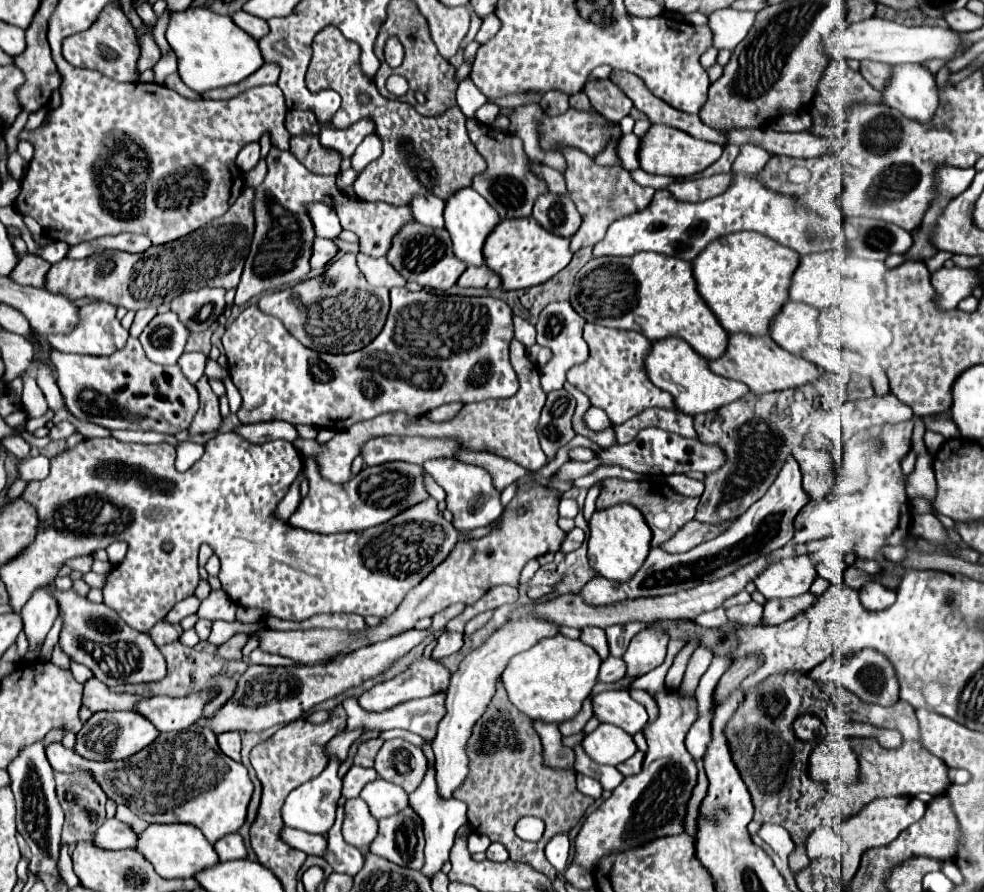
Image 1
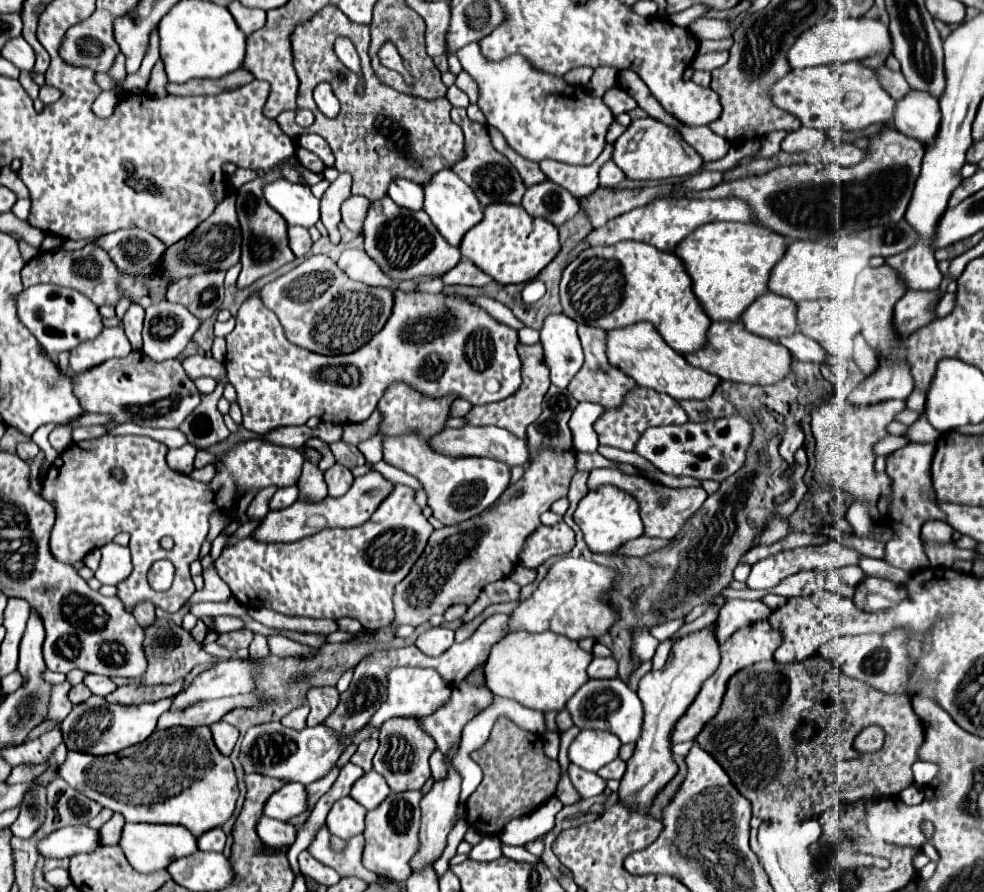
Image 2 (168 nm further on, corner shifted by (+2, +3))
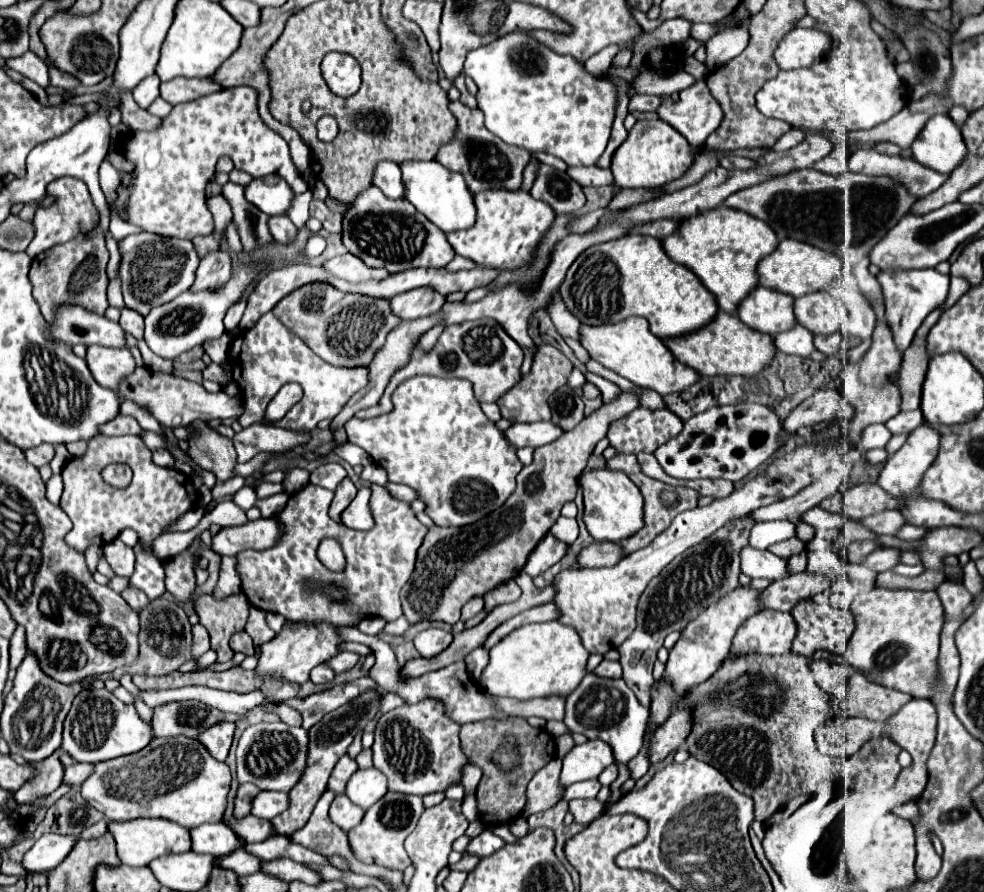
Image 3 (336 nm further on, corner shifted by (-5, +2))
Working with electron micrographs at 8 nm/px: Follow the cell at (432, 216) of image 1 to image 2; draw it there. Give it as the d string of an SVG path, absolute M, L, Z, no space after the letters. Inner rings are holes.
M397 179L389 185L387 193L397 205L411 209L411 211L421 211L423 209L423 191L421 185L407 181L407 179Z

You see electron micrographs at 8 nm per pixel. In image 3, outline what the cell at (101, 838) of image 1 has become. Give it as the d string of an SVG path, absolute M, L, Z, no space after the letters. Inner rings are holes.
M44 834L36 844L24 854L22 866L24 870L50 870L60 864L66 854L72 850L74 842L78 838L74 836L60 836L60 834Z

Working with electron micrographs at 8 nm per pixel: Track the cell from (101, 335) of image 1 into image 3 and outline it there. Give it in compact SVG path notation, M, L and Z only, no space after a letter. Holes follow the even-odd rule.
M90 346L86 362L96 382L110 390L118 390L120 382L136 368L134 358L128 350L104 348L104 346Z

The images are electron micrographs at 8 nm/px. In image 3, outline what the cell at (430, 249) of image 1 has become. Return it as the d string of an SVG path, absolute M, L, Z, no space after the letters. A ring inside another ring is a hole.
M376 186L366 188L350 202L342 216L342 244L370 268L386 268L390 274L408 268L444 268L454 250L446 234L420 214L408 200L392 200Z

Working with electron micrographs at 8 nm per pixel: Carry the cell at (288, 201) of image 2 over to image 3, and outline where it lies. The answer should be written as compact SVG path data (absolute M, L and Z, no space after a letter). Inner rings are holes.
M264 176L244 186L244 198L262 212L266 212L268 216L272 216L286 214L294 194L280 176Z

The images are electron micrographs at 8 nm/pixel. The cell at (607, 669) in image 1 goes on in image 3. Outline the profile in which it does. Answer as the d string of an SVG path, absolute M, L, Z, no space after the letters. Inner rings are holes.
M602 660L598 664L598 668L594 670L596 676L602 676L602 678L622 678L622 666L620 662L610 662L610 660Z

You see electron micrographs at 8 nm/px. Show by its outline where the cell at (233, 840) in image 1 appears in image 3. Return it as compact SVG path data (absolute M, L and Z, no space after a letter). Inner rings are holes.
M222 822L202 824L200 828L192 828L190 840L192 840L192 852L198 852L198 854L226 856L232 850L240 848L240 840Z

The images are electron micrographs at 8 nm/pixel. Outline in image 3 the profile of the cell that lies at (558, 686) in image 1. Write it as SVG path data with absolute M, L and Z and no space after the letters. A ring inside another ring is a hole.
M560 622L524 624L504 636L492 650L490 662L482 670L480 686L492 696L530 700L544 696L568 696L586 674L588 652L574 628Z

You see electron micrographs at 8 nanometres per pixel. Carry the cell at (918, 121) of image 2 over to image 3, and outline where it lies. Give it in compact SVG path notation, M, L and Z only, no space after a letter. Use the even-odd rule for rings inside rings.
M942 114L928 120L912 144L914 160L940 174L950 174L968 156L960 128Z

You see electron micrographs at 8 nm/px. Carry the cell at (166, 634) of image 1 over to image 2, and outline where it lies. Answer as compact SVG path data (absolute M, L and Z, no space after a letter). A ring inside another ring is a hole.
M145 601L145 603L139 603L137 607L135 607L135 611L133 611L133 617L137 619L137 623L145 629L145 627L151 627L153 623L155 623L155 605L153 603L149 603L149 601Z

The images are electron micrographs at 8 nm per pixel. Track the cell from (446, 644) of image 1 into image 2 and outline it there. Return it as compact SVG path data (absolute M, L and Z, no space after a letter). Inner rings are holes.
M433 627L427 633L419 635L415 645L429 657L439 657L443 655L451 645L455 643L453 639L453 629L447 627Z

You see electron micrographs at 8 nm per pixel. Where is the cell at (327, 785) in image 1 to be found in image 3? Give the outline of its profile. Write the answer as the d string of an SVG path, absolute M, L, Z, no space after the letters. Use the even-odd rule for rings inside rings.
M258 792L252 800L252 814L270 820L288 808L288 794L284 792Z

